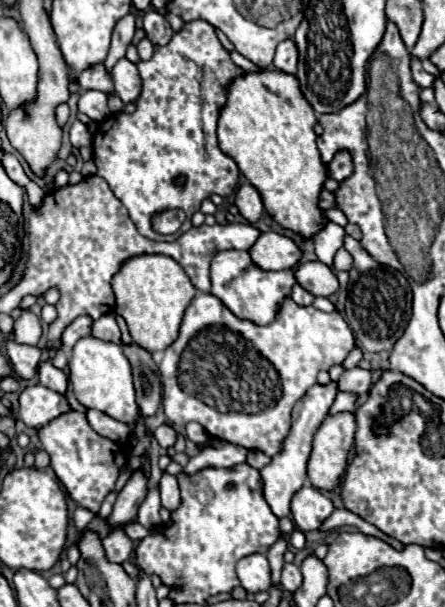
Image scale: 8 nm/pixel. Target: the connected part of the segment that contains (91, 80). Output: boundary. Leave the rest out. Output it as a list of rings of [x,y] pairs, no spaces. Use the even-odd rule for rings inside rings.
[[[103,63],[81,71],[79,85],[81,85],[81,89],[97,89],[107,95],[115,95],[115,89],[111,85],[111,73],[107,71],[107,67]]]

